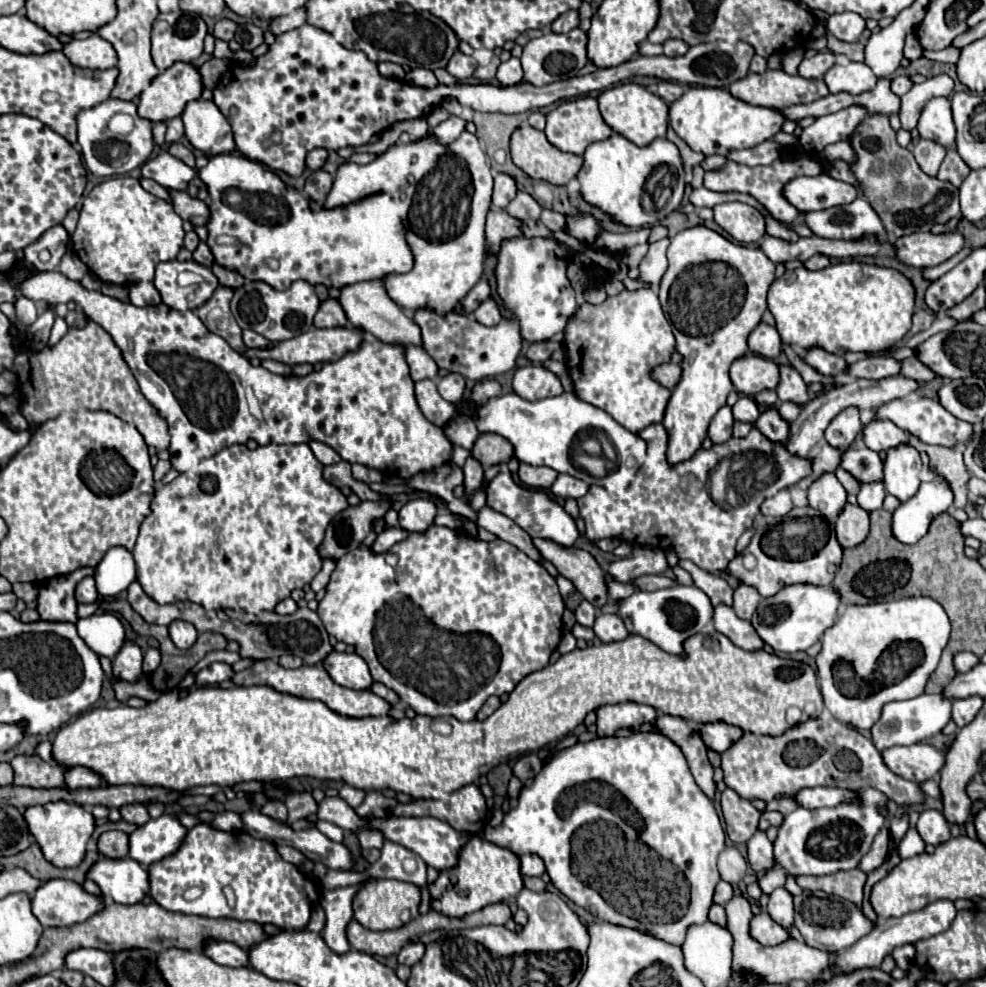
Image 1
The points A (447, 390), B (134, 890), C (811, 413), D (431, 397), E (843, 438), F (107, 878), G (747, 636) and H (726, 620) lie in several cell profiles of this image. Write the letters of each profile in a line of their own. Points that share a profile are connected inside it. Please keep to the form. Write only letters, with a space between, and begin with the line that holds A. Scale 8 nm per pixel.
A
B F
C
D
E
G H

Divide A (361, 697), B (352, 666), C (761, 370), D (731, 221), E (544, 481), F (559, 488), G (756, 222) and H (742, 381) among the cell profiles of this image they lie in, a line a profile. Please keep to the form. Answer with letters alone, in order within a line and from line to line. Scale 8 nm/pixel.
A
B
C H
D G
E
F

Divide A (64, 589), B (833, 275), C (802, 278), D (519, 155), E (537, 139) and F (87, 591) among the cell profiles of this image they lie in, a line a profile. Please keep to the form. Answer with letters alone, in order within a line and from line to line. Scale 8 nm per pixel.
A
B C
D E
F

